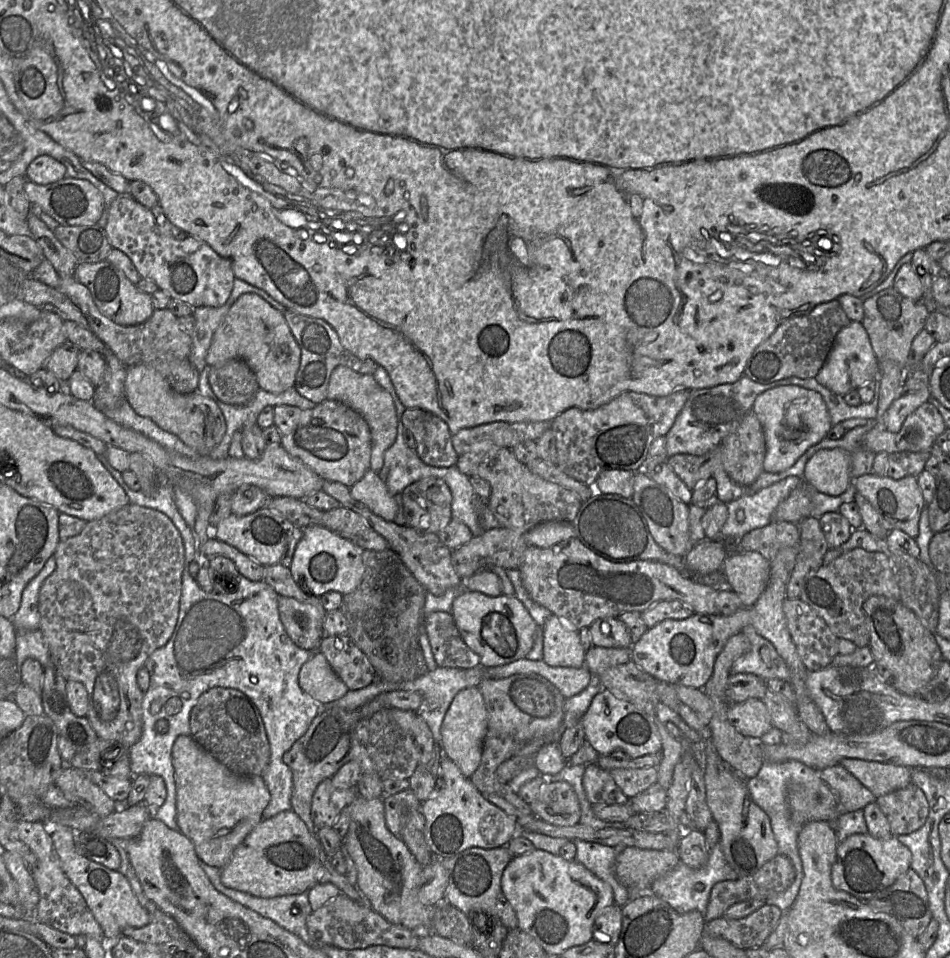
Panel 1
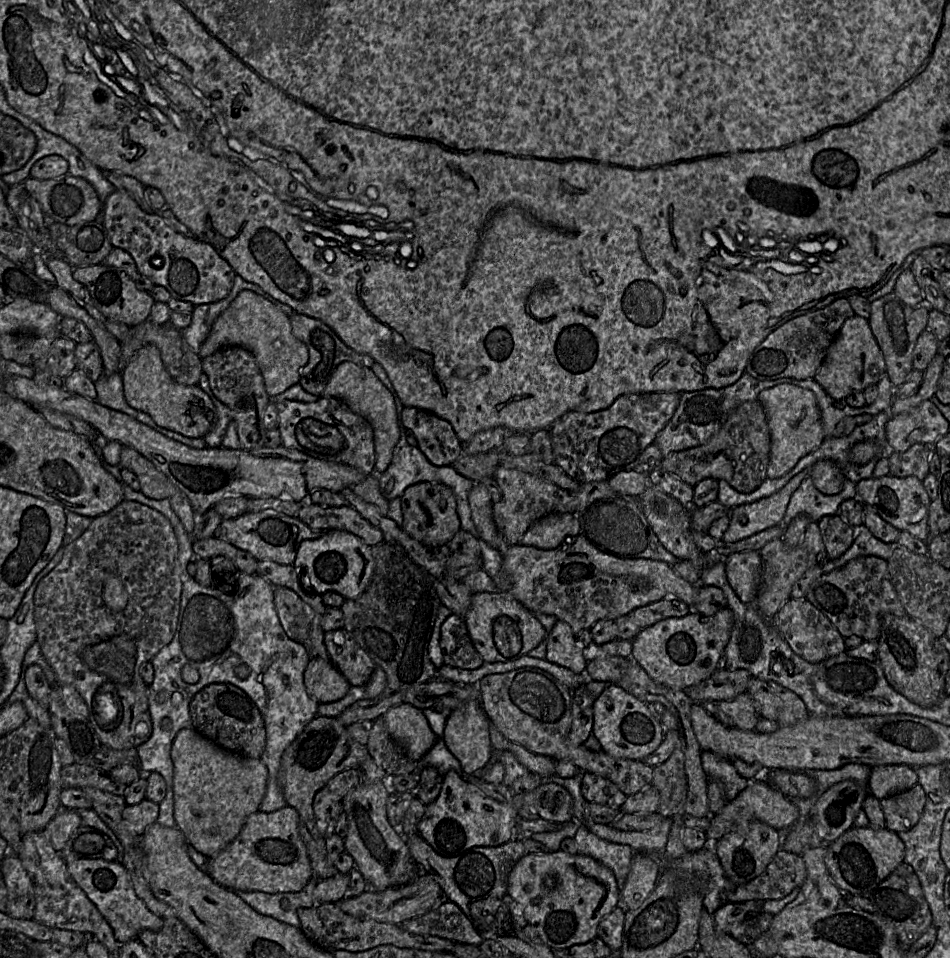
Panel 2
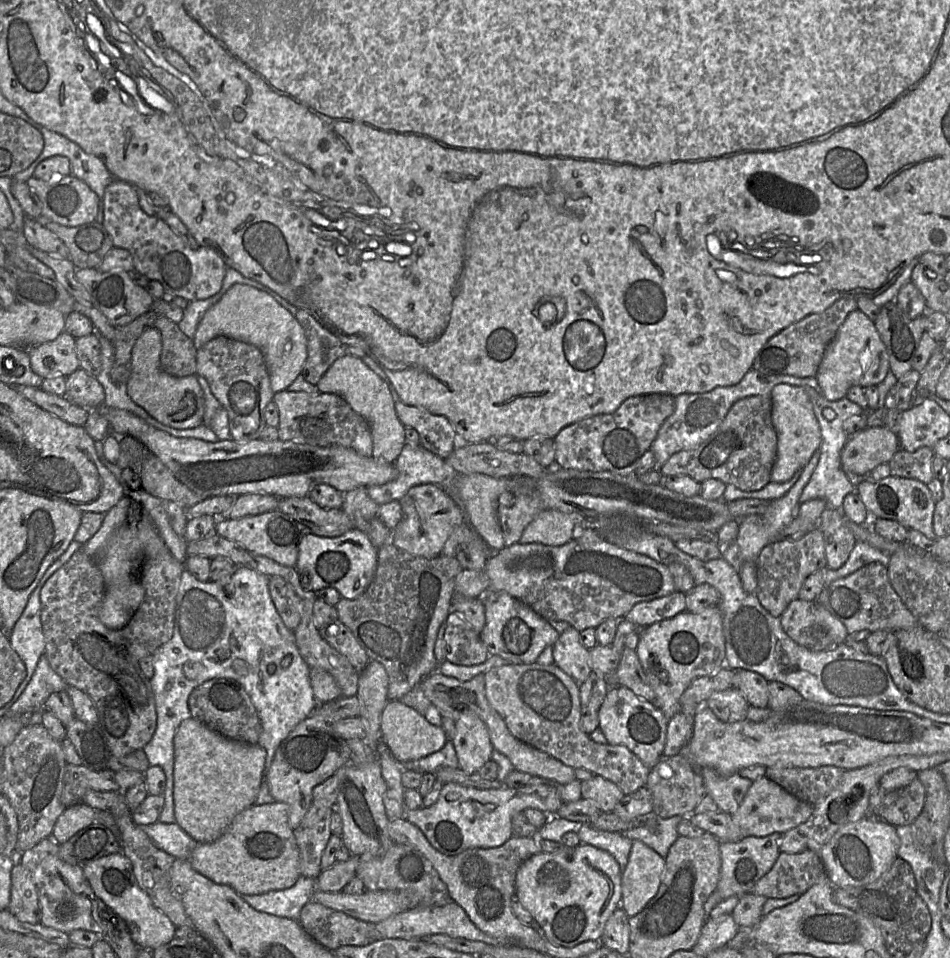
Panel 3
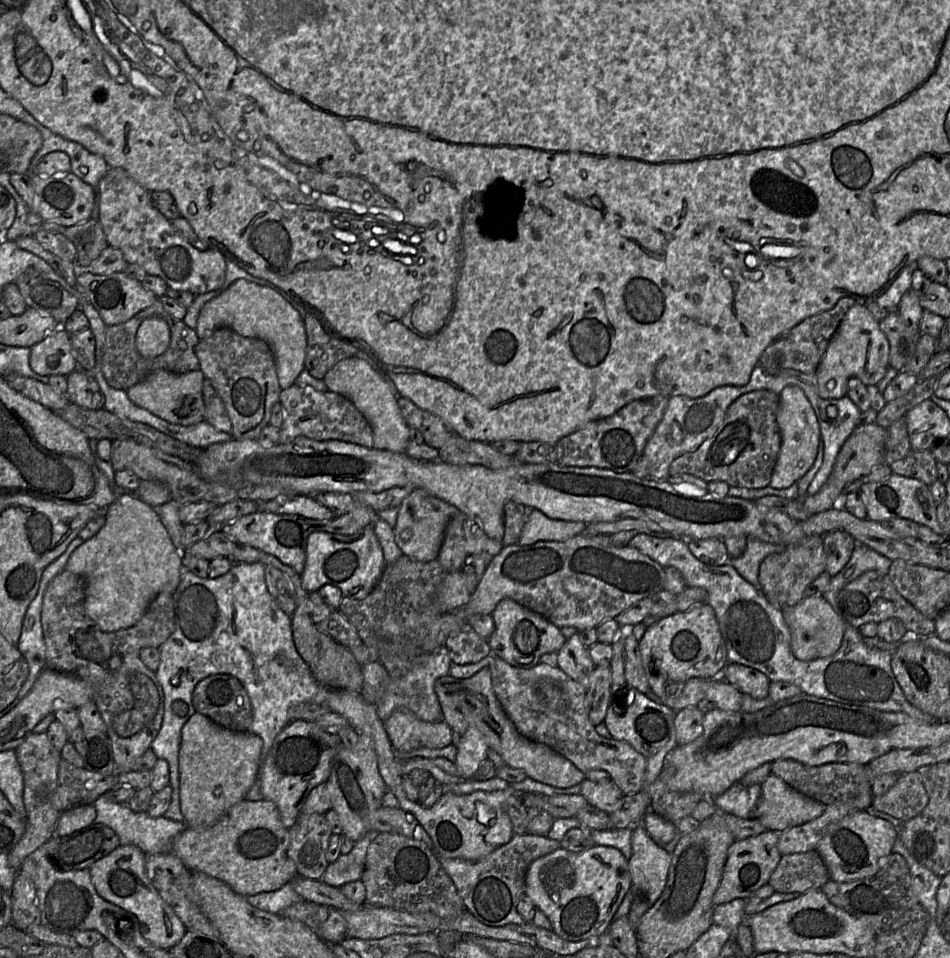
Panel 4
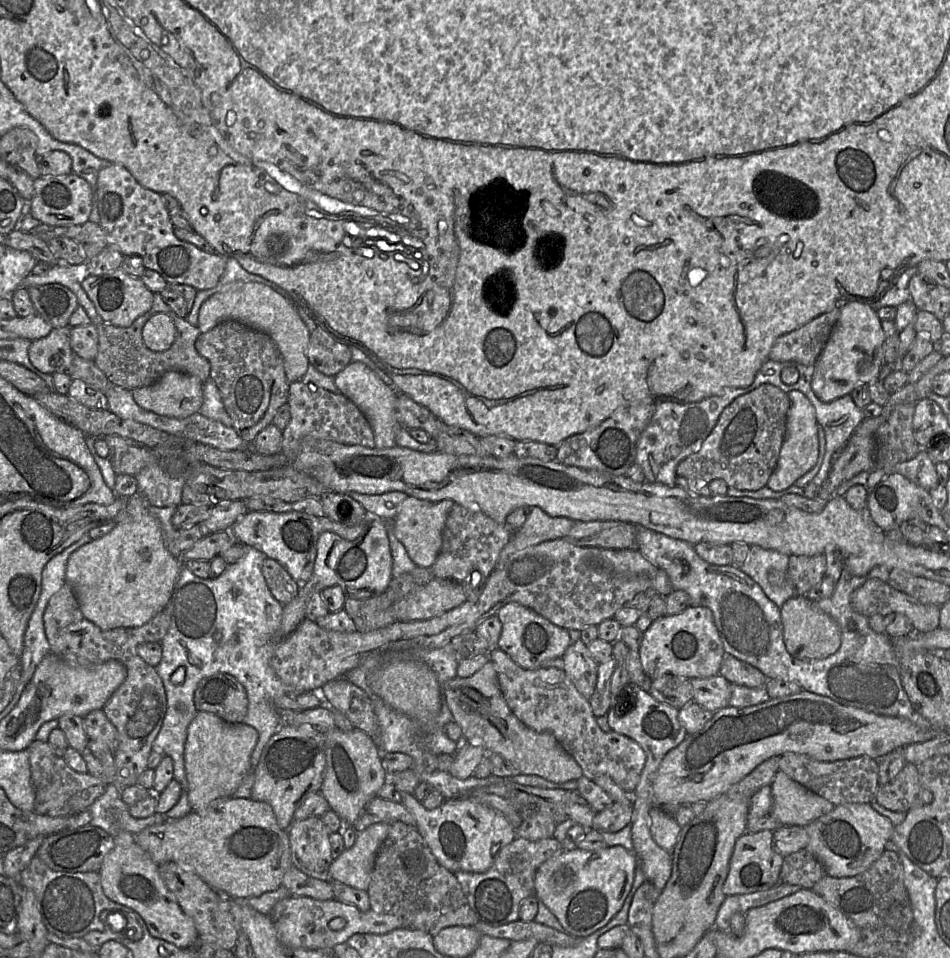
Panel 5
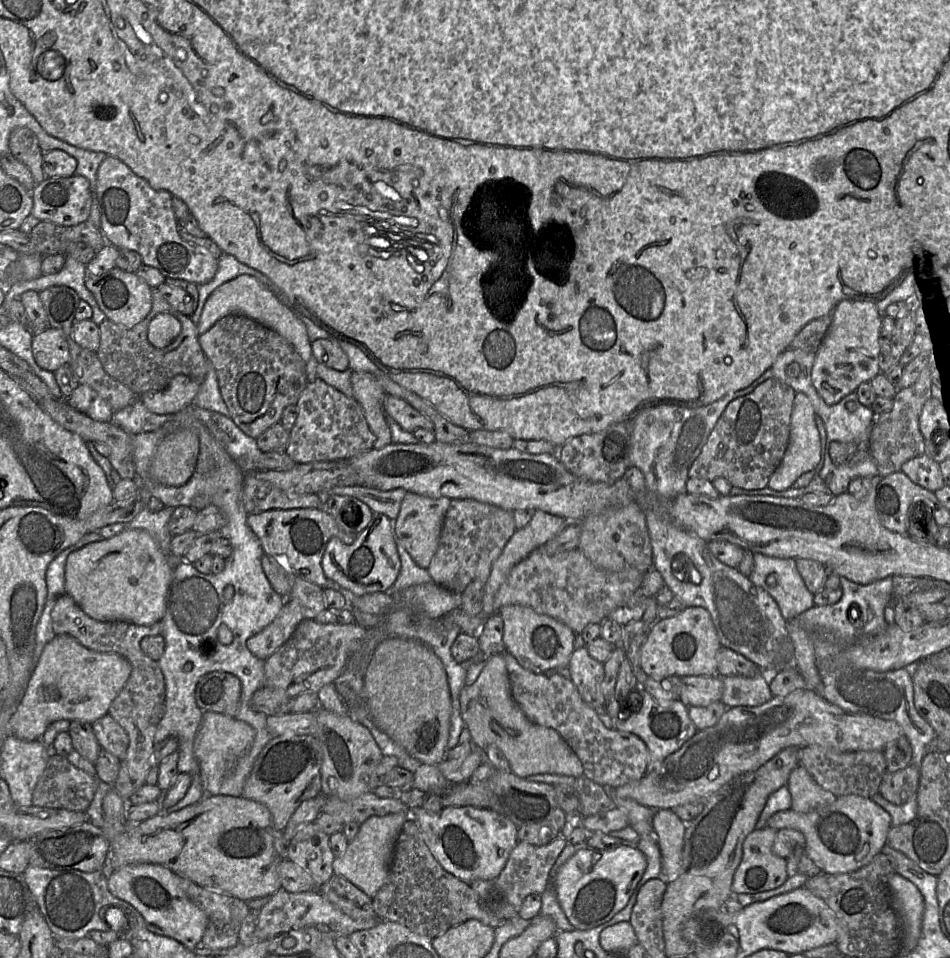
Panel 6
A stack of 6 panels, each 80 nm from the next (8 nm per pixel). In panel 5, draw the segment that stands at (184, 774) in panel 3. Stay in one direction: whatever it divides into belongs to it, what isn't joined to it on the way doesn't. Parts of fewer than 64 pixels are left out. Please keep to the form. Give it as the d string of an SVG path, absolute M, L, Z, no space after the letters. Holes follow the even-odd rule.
M198 711L187 729L184 765L188 782L188 801L193 811L207 807L222 797L232 797L242 783L251 765L251 755L258 742L258 731L245 723L229 723L209 712Z

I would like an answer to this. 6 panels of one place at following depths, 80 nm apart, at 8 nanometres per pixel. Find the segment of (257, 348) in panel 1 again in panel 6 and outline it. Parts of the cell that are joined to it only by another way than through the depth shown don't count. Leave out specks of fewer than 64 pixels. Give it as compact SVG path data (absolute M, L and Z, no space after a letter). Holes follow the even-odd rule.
M240 275L220 285L211 293L205 302L198 323L199 335L207 332L221 318L231 314L246 316L275 331L294 347L304 362L309 361L312 352L306 326L289 307L281 303L277 296L255 277Z

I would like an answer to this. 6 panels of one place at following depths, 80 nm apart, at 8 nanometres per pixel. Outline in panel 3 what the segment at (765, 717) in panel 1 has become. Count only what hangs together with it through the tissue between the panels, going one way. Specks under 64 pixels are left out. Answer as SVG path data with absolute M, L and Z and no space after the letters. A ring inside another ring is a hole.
M737 688L714 692L705 702L723 722L731 723L747 719L749 703Z

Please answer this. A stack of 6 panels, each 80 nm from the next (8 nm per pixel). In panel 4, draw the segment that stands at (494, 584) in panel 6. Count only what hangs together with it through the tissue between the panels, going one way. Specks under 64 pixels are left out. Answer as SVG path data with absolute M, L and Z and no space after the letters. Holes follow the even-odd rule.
M533 509L522 528L517 545L527 546L538 541L563 542L579 535L585 527L583 522L551 519L540 510Z

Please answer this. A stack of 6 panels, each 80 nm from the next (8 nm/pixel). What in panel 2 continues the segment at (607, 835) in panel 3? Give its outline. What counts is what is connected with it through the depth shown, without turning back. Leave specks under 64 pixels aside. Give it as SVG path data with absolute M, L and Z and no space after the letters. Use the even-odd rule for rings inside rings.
M580 826L574 839L578 846L578 853L594 858L613 871L621 892L635 853L633 848L626 844L606 841L585 826Z

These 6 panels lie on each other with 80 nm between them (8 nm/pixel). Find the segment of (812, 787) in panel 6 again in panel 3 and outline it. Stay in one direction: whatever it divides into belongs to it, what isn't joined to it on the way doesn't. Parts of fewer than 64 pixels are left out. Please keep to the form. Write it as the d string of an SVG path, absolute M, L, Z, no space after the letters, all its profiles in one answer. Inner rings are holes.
M766 776L754 780L738 810L732 814L744 836L767 836L772 833L783 834L808 820L813 805L797 799L780 785Z

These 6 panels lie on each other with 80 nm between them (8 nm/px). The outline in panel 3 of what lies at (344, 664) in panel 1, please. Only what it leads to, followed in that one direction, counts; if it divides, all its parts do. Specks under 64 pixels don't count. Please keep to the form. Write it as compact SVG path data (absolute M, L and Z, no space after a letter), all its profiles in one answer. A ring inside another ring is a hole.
M337 619L319 630L322 637L332 647L347 657L359 674L365 669L370 658L343 622Z

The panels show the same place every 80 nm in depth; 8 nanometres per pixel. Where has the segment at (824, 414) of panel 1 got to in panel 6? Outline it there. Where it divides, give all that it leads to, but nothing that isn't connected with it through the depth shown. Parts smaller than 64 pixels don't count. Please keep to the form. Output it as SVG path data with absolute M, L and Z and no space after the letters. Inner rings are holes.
M796 393L790 423L790 437L781 463L770 476L767 487L783 491L792 487L795 480L802 474L814 470L820 461L821 442L815 423L815 410L804 393Z

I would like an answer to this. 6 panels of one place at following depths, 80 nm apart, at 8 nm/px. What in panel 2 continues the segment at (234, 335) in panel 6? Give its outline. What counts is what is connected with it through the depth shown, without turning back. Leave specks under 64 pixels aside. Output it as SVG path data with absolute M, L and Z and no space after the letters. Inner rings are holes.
M227 346L202 359L202 370L216 398L232 411L241 449L250 450L264 445L263 414L270 396L253 354L241 346Z

